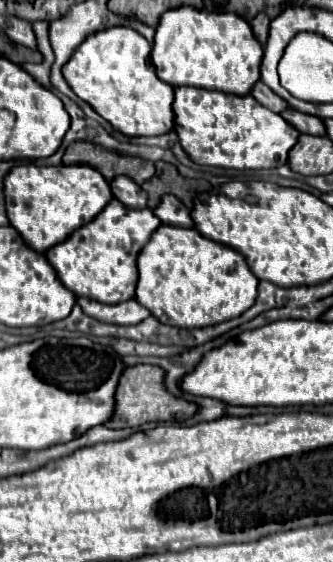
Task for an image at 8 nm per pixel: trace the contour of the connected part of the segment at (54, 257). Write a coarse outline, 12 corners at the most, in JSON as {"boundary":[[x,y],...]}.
{"boundary":[[112,199],[46,251],[100,303],[134,297],[136,257],[162,221]]}

